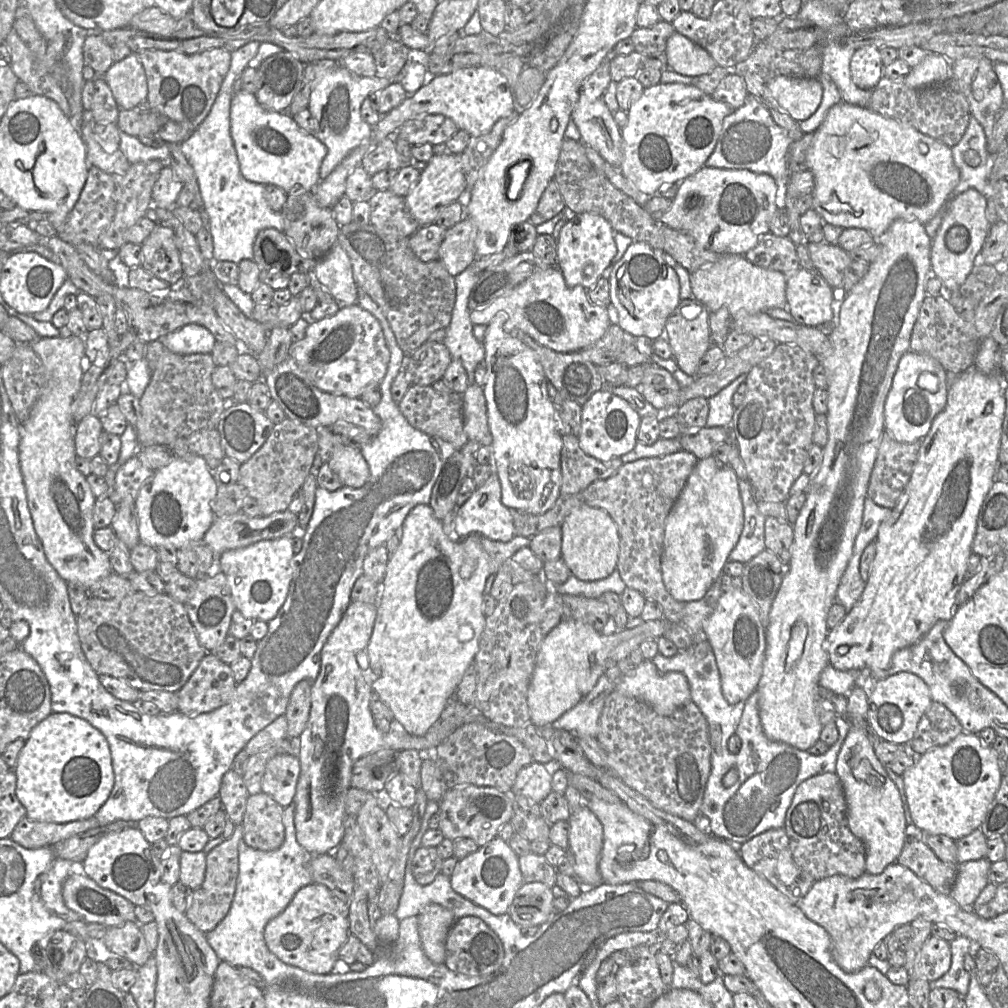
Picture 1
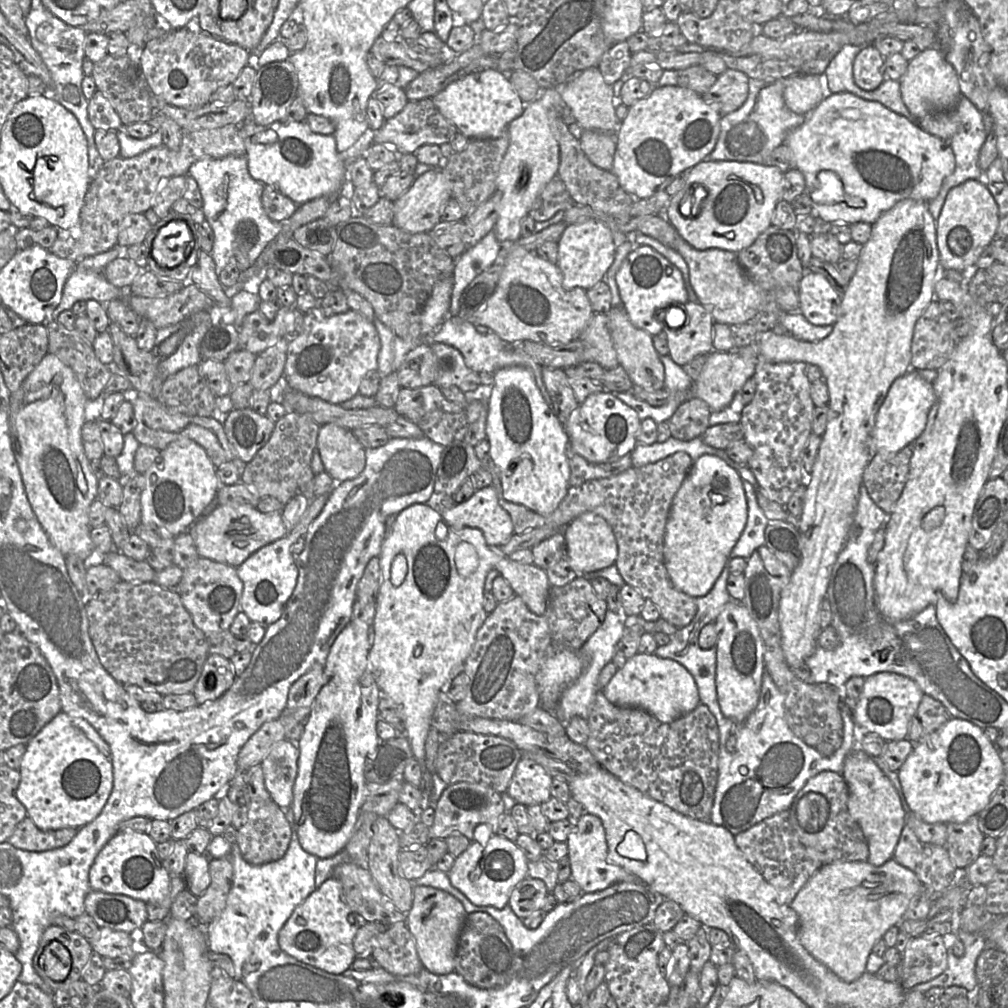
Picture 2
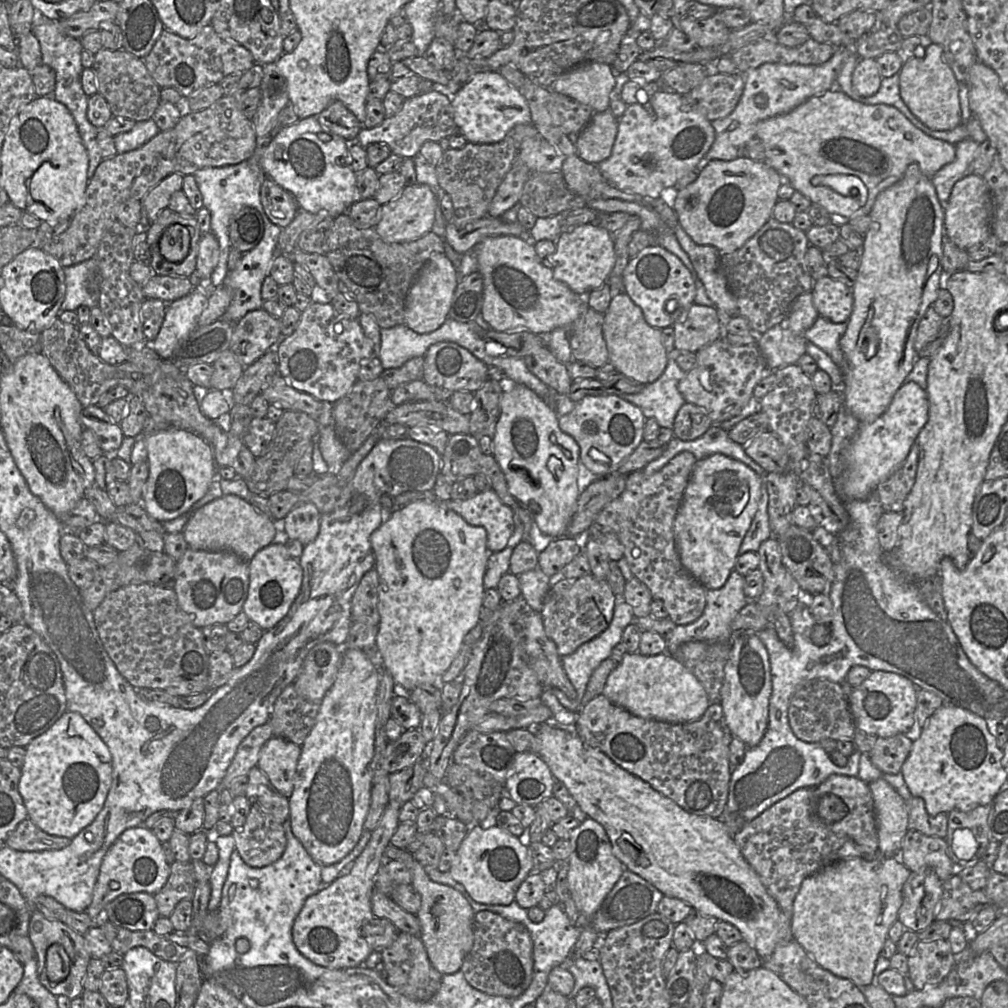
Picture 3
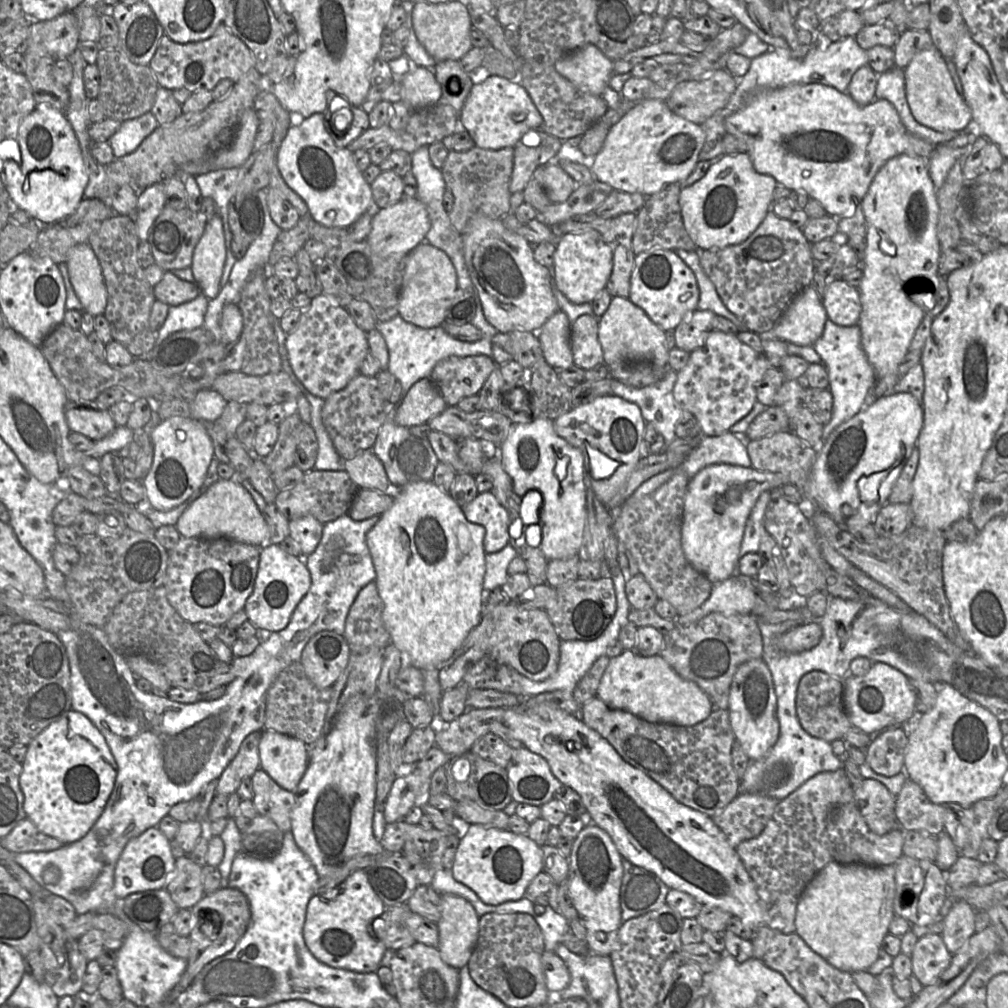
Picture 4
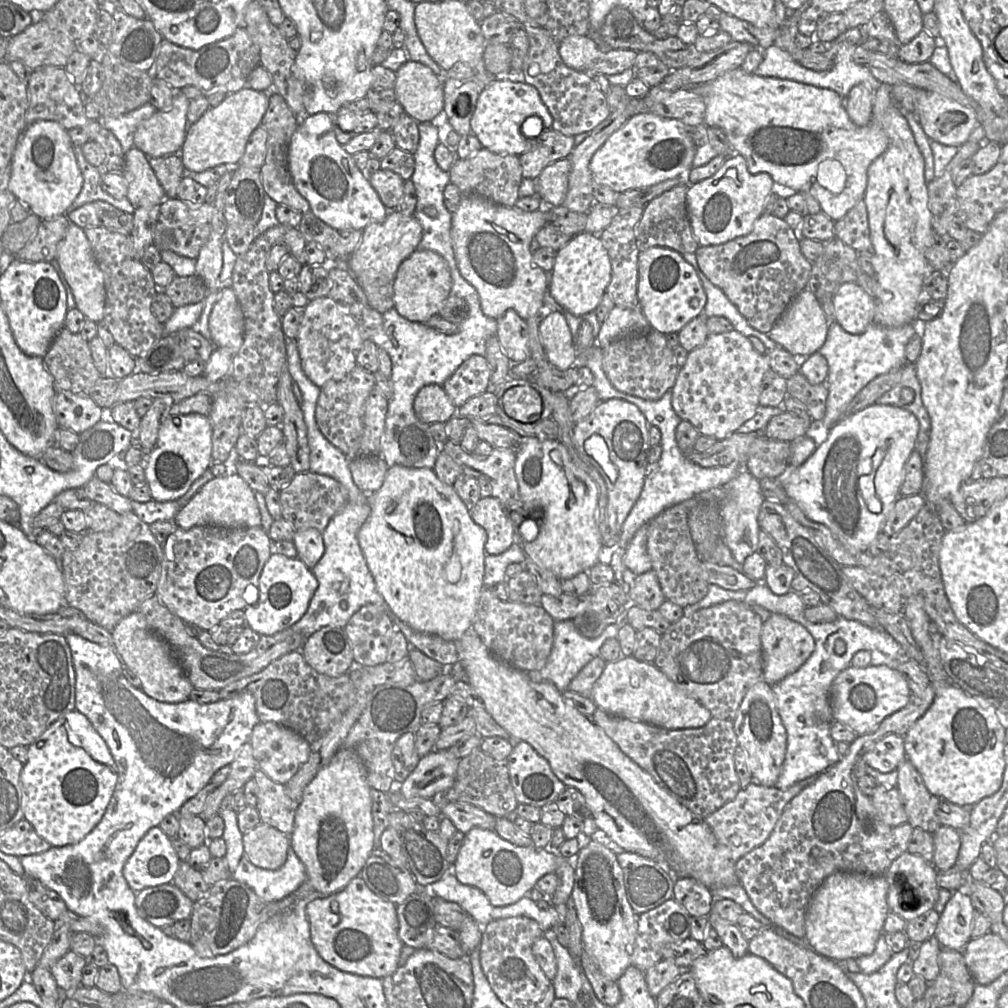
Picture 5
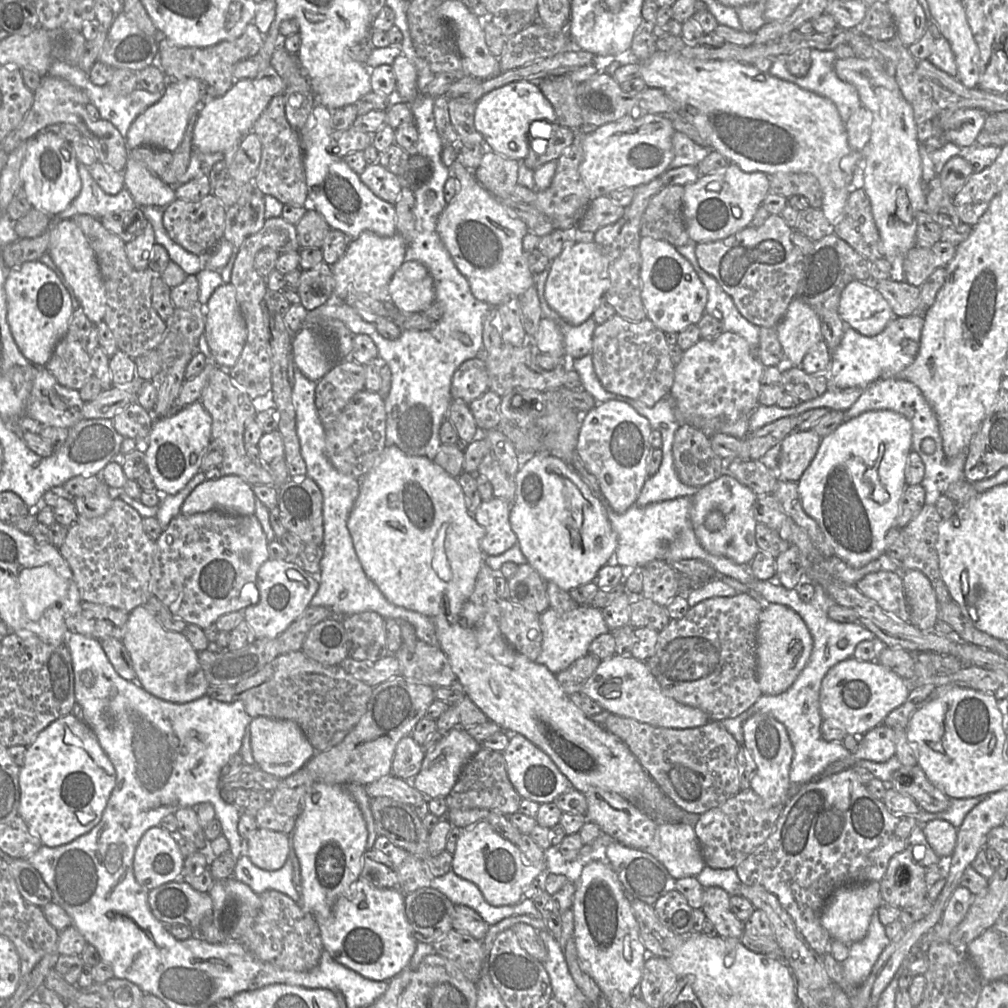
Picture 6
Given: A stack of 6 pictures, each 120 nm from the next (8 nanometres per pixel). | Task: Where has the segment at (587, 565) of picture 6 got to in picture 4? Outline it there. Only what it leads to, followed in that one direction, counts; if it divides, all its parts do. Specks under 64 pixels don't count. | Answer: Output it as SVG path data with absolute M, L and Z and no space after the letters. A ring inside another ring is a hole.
M539 417L530 423L512 423L509 434L499 446L502 465L511 477L513 489L521 498L529 498L528 507L537 505L538 523L542 530L540 548L547 560L565 559L582 553L584 528L587 521L586 487L584 483L584 457L582 452L559 437L553 428L553 420ZM558 460L567 462L567 472L560 480L554 469Z

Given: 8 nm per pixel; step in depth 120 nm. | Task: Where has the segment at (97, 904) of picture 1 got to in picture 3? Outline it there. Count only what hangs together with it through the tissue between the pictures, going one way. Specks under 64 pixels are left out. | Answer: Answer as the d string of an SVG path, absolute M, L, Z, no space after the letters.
M136 892L122 894L108 903L103 920L132 931L148 931L159 917L154 895Z

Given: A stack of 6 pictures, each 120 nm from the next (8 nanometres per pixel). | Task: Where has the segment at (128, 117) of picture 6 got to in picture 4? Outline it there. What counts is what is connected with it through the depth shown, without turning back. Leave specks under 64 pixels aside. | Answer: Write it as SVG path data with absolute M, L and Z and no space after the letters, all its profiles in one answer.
M151 111L137 118L122 121L117 132L108 140L115 158L135 151L158 126L159 124Z

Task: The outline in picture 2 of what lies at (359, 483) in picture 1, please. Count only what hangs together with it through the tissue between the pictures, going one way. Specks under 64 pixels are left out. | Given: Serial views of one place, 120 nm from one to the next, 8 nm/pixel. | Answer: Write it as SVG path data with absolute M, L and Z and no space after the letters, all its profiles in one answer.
M334 423L321 425L317 448L325 471L336 483L354 479L364 470L366 448L349 429Z

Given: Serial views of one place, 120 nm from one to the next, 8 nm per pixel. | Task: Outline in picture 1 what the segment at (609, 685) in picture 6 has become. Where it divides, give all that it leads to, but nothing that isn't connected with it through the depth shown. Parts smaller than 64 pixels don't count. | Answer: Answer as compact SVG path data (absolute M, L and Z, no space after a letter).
M644 660L636 666L633 674L625 674L617 682L616 691L640 699L649 704L661 716L669 716L691 700L686 676L680 672L661 672L651 660Z

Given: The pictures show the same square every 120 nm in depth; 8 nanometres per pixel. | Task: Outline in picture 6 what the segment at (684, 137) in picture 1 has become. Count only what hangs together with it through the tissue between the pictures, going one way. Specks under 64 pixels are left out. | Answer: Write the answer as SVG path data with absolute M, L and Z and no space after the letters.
M647 114L639 118L622 119L597 127L590 134L581 134L583 160L580 176L591 201L622 188L637 188L659 178L673 160L672 136L675 129L665 116Z

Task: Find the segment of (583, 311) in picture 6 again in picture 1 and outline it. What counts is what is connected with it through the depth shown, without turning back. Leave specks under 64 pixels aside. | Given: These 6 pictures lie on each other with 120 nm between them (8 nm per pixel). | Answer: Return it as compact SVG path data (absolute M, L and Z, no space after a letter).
M581 213L567 214L567 222L562 227L557 240L557 268L561 271L568 287L583 286L588 289L597 280L605 276L607 268L611 265L612 259L617 254L617 247L614 242L614 230L610 223L598 214Z

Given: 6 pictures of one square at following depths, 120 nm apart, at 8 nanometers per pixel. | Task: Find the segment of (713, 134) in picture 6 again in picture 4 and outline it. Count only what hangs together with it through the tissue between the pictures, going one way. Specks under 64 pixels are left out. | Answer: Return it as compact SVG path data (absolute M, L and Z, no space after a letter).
M819 83L790 84L781 88L761 91L753 96L752 99L749 100L741 109L729 115L725 119L724 125L728 134L735 136L746 145L746 153L751 158L756 172L772 176L779 185L783 185L791 192L803 192L810 199L813 198L817 200L825 209L827 215L835 217L836 219L845 217L846 215L852 215L852 210L861 203L862 199L868 192L874 176L889 159L900 154L908 154L910 156L918 156L929 159L933 150L937 146L910 133L903 125L897 110L889 101L885 99L878 99L876 101L872 101L866 106L861 106L857 104L850 95L843 94L831 86Z

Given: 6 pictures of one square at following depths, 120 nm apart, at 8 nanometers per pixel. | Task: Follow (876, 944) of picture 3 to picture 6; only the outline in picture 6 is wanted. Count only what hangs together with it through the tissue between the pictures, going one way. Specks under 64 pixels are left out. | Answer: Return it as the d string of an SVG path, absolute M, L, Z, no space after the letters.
M879 882L842 885L827 898L821 912L821 924L833 940L851 945L866 936L872 915L882 903Z

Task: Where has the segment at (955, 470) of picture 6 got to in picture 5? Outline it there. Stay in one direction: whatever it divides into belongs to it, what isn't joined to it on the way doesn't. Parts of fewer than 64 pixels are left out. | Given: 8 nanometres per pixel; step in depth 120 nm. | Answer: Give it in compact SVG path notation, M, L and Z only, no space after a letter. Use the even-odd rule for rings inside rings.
M836 320L830 324L826 340L818 350L826 358L829 370L826 381L828 386L826 415L821 422L814 422L817 423L819 436L827 434L832 426L845 416L845 410L850 402L870 381L894 368L900 368L899 382L878 398L876 403L897 406L915 415L919 421L915 450L923 458L924 467L924 457L930 440L931 423L921 399L921 385L917 378L915 363L909 363L905 355L906 345L920 331L922 323L925 322L911 322L899 327L885 327L872 323L861 334L848 333ZM904 388L910 388L914 391L914 399L911 403L905 403L902 399Z

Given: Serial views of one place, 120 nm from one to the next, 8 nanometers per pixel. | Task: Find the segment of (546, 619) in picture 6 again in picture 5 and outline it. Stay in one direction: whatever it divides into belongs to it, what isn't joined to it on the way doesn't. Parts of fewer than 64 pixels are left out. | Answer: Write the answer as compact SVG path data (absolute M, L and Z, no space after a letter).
M627 611L619 617L615 624L607 626L597 638L589 639L582 636L576 629L572 620L555 621L554 641L551 653L545 666L540 670L527 672L529 678L534 682L552 682L559 691L568 689L571 680L578 672L593 658L599 656L603 643L609 638L617 638L619 629L627 622Z

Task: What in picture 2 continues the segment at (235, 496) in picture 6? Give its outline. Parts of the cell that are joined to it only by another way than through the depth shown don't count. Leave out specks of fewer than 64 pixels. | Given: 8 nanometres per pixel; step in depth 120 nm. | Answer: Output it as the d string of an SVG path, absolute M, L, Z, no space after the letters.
M248 504L218 505L208 516L200 517L188 530L199 557L237 567L261 547L287 534L282 511L262 513Z

